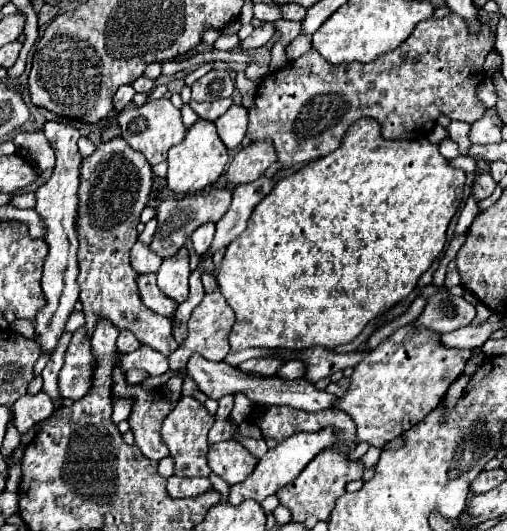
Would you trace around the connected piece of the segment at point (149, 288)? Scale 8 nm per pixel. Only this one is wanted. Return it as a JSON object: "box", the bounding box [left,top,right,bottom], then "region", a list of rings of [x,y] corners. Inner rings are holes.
{"box":[139,274,177,318],"region":[[[143,274],[139,276],[139,292],[145,306],[155,310],[157,314],[163,314],[171,318],[177,312],[177,302],[173,302],[169,296],[165,296],[157,286],[155,274]]]}

